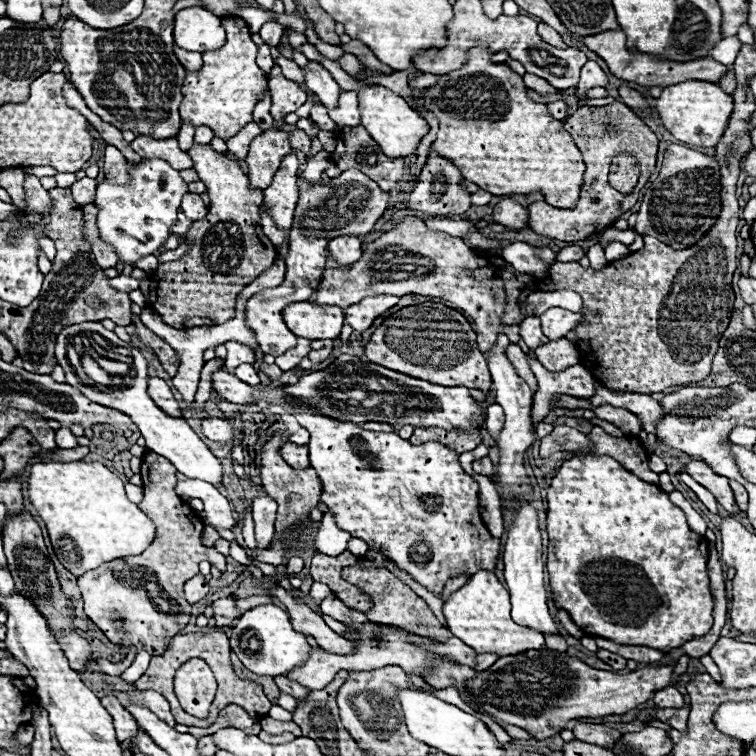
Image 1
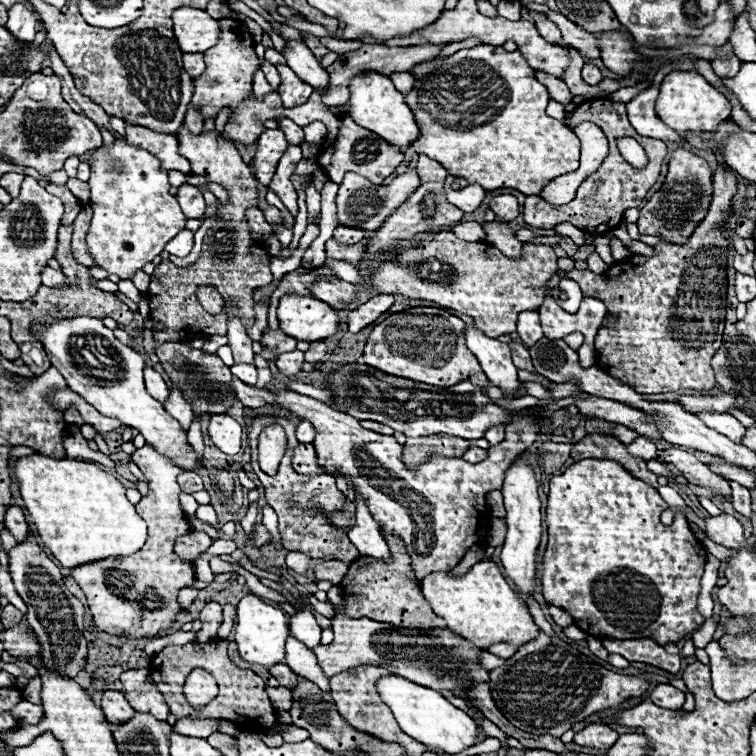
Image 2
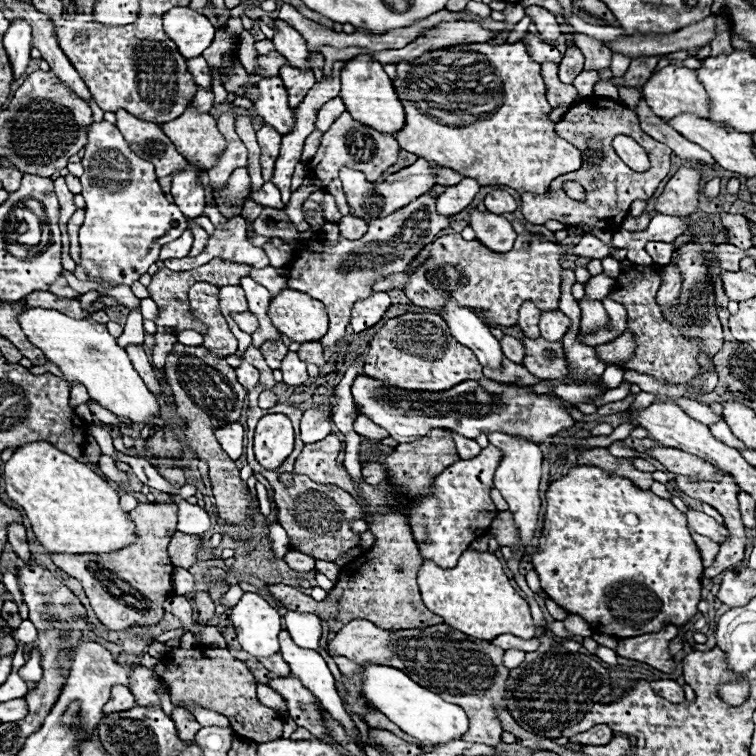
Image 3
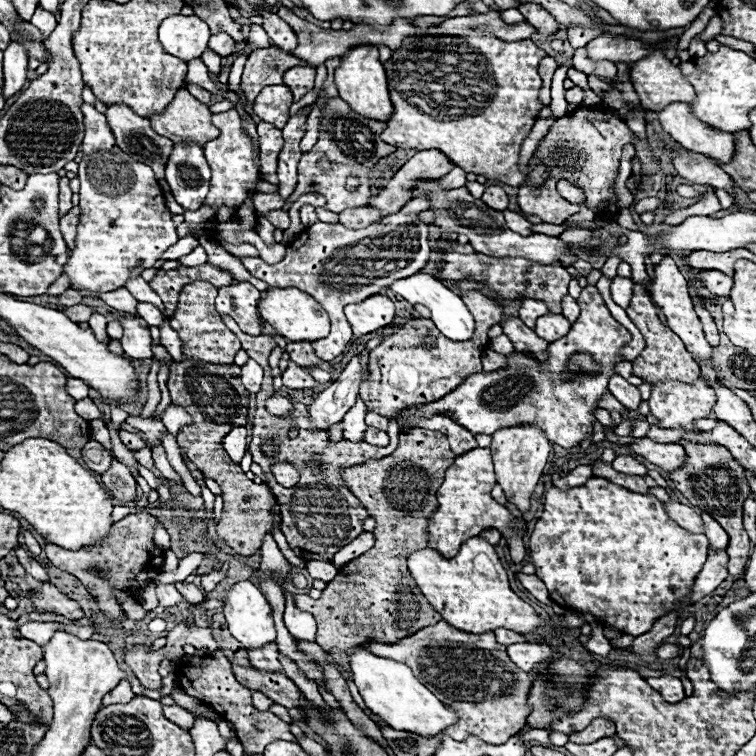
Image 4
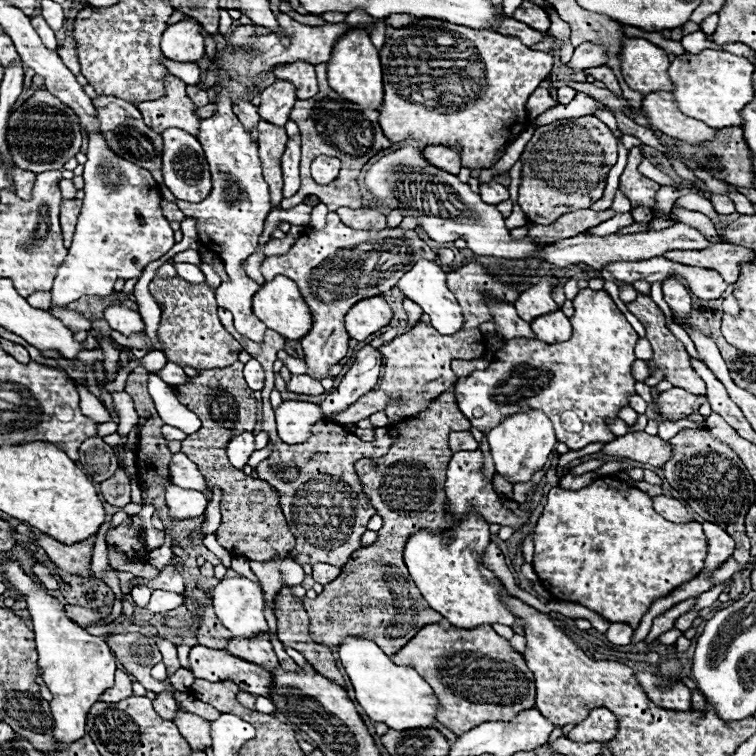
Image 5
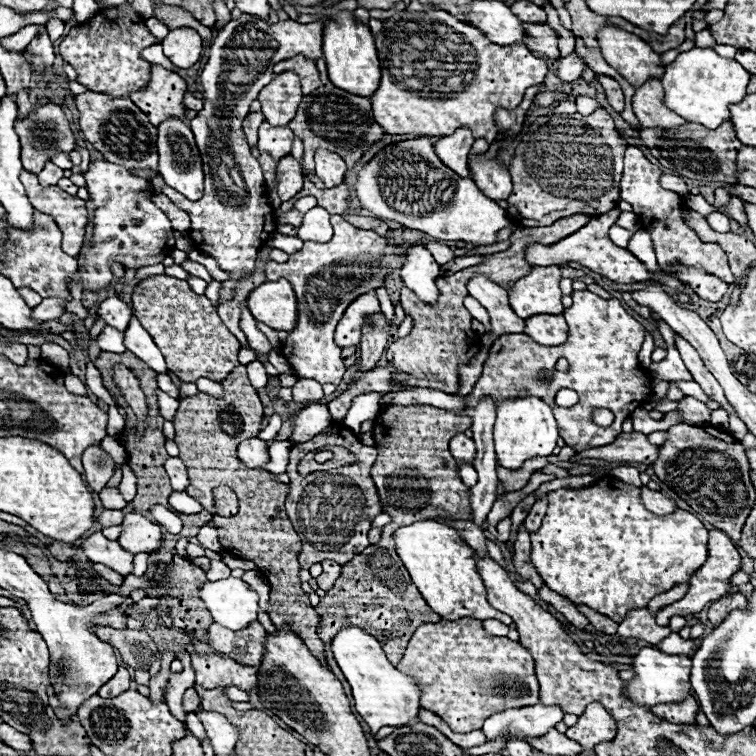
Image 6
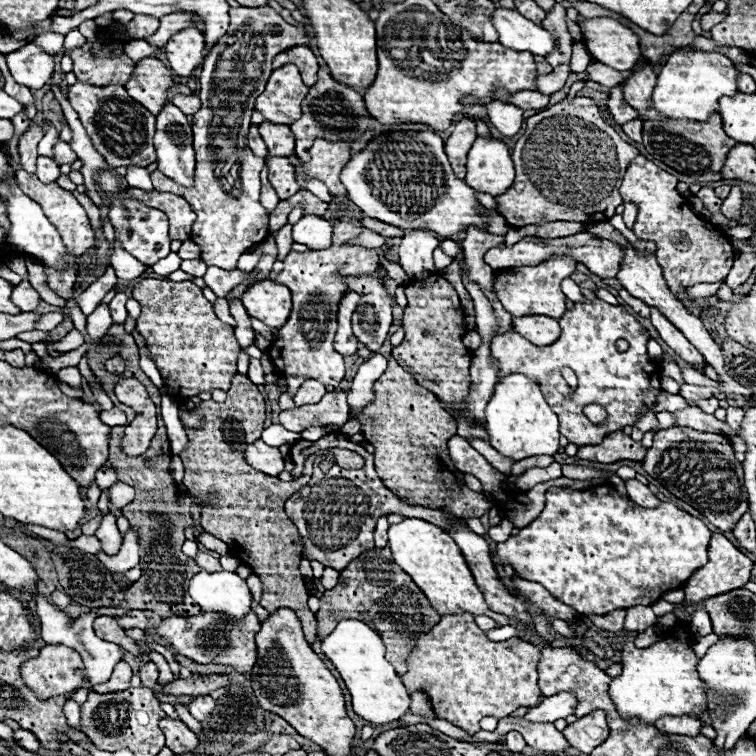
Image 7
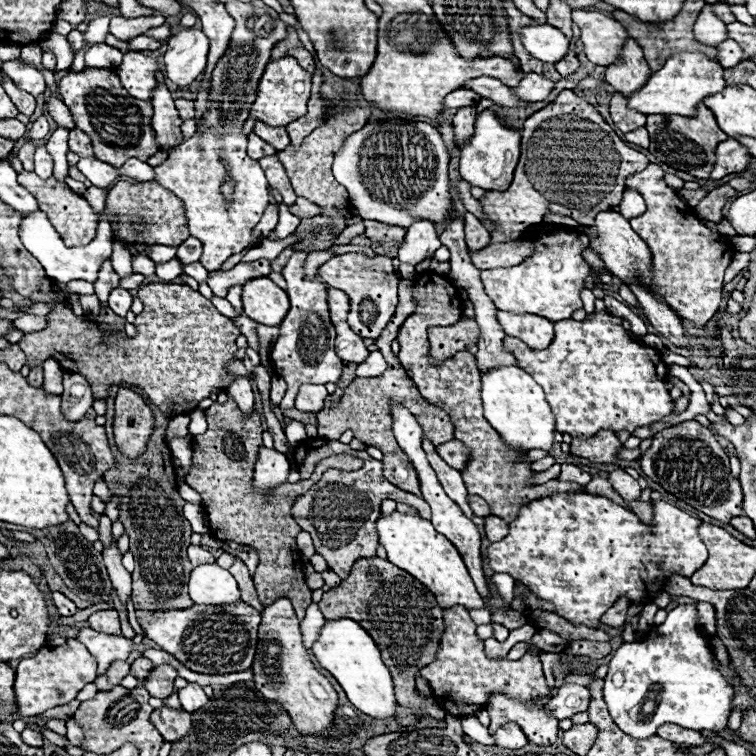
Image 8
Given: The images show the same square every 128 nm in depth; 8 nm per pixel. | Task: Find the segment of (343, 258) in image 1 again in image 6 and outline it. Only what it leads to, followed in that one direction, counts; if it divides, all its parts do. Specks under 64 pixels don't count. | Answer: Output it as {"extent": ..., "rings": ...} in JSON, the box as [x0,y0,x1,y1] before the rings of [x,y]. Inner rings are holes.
{"extent":[344,214,390,234],"rings":[[[346,214],[346,216],[344,216],[344,220],[346,220],[346,222],[350,222],[350,224],[354,224],[354,226],[358,226],[358,228],[374,230],[374,232],[378,232],[378,234],[386,234],[386,232],[390,230],[390,228],[388,228],[388,224],[386,224],[384,220],[380,220],[380,218],[358,216],[358,214]]]}

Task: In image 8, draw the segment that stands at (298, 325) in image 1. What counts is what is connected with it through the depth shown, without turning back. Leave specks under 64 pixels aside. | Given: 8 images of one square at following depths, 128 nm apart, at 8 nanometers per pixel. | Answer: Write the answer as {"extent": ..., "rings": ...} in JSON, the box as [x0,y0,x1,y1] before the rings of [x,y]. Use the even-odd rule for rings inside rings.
{"extent":[244,278,290,326],"rings":[[[254,278],[244,284],[244,314],[258,324],[278,326],[288,314],[290,298],[270,278]]]}

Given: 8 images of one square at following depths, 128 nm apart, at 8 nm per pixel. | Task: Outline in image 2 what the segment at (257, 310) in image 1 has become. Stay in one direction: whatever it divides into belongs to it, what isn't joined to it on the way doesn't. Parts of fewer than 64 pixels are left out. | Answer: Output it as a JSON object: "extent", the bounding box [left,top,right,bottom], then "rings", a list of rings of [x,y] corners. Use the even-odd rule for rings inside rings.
{"extent":[260,170,420,356],"rings":[[[416,170],[406,172],[402,176],[396,176],[392,184],[378,186],[370,184],[364,176],[356,172],[348,172],[344,176],[344,182],[340,184],[338,196],[336,196],[336,220],[338,226],[352,226],[360,230],[378,230],[378,226],[384,224],[384,220],[420,186],[420,178]],[[266,328],[262,332],[262,340],[260,342],[262,342],[262,346],[270,348],[278,356],[278,354],[284,354],[284,350],[296,350],[296,342],[298,340],[290,338],[282,330],[270,330],[270,328]]]}

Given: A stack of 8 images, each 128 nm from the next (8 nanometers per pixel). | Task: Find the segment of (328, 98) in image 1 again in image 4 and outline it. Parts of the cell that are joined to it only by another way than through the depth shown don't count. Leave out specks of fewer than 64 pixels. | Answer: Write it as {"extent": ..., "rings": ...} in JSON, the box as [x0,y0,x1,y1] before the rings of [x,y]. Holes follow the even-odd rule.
{"extent":[258,10,298,54],"rings":[[[258,10],[258,14],[264,18],[264,24],[262,24],[262,26],[264,26],[264,30],[268,32],[272,44],[278,46],[278,48],[282,48],[284,52],[292,54],[292,52],[296,50],[296,46],[298,46],[298,38],[294,36],[294,30],[292,30],[282,18],[278,18],[278,16],[272,14],[272,12]]]}

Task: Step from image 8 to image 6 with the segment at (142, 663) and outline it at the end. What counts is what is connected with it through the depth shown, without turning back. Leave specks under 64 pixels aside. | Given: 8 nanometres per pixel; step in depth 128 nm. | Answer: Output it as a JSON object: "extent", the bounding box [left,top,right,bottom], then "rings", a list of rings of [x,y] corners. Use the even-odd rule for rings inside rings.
{"extent":[150,652,174,702],"rings":[[[164,652],[162,654],[162,668],[158,672],[156,678],[150,678],[150,700],[152,702],[166,702],[164,692],[168,686],[168,678],[170,678],[170,662],[174,660],[172,652]]]}

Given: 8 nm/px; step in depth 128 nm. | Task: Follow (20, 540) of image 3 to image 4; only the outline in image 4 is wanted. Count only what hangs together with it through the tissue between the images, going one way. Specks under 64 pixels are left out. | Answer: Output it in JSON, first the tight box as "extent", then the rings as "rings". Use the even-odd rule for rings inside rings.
{"extent":[16,546,48,580],"rings":[[[16,546],[16,556],[18,556],[18,560],[20,560],[20,564],[24,566],[24,570],[32,576],[32,578],[36,578],[36,580],[48,580],[48,574],[46,574],[46,570],[28,554],[28,550],[24,550],[24,546]]]}

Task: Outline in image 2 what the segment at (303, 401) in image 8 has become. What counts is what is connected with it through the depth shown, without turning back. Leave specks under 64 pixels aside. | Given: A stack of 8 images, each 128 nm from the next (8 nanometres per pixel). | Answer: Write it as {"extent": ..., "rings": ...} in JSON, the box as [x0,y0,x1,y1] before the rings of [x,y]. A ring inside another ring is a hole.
{"extent":[276,350,304,376],"rings":[[[300,350],[284,352],[284,354],[280,354],[278,360],[276,360],[276,366],[278,366],[278,370],[280,370],[284,376],[294,376],[294,374],[298,374],[300,368],[302,368],[302,364],[304,364],[304,352],[300,352]]]}

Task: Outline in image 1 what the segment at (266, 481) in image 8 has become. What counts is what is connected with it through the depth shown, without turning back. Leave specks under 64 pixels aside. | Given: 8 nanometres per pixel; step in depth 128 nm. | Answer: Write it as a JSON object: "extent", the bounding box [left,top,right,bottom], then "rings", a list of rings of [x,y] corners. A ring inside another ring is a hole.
{"extent":[202,418,236,442],"rings":[[[202,418],[202,432],[206,438],[214,440],[214,442],[230,442],[234,440],[236,436],[236,430],[234,430],[234,424],[230,420],[224,420],[224,418]]]}

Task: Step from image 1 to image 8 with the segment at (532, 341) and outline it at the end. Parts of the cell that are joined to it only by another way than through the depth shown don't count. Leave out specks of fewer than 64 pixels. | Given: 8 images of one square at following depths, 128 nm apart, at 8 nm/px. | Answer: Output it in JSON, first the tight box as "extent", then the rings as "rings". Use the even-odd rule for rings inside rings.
{"extent":[482,230,590,322],"rings":[[[560,230],[556,234],[536,234],[526,232],[522,238],[534,242],[534,254],[522,264],[512,268],[492,268],[482,270],[482,282],[486,294],[492,298],[498,310],[512,314],[538,314],[552,322],[570,318],[574,310],[582,308],[580,290],[584,288],[584,278],[590,274],[582,258],[582,250],[590,244],[588,236],[578,230]]]}

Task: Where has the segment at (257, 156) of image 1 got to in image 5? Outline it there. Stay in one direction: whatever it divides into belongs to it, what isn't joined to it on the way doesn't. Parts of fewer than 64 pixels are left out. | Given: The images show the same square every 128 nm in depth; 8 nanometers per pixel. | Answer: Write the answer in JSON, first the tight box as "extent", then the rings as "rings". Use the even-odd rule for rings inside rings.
{"extent":[258,120,288,204],"rings":[[[260,120],[260,124],[258,124],[258,146],[260,146],[260,160],[262,160],[264,180],[270,186],[272,204],[280,204],[280,200],[282,200],[280,158],[284,154],[286,142],[288,142],[288,136],[286,136],[284,128]]]}

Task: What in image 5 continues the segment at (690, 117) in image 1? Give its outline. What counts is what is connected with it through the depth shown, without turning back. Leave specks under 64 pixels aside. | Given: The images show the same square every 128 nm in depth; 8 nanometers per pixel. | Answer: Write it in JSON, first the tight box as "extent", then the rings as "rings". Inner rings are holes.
{"extent":[622,38,674,96],"rings":[[[626,38],[622,44],[622,74],[626,84],[642,96],[652,92],[674,92],[668,76],[668,54],[644,38]]]}

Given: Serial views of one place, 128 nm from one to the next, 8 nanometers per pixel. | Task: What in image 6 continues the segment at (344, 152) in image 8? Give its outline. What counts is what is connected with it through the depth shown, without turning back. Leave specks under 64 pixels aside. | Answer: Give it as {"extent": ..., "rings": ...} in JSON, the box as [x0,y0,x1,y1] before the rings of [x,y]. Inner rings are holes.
{"extent":[356,138,510,246],"rings":[[[414,138],[414,140],[396,142],[396,144],[386,146],[382,152],[378,152],[358,172],[356,194],[362,202],[362,208],[370,210],[376,218],[394,220],[398,224],[404,224],[406,228],[426,232],[438,242],[464,240],[474,246],[490,246],[498,242],[496,238],[498,230],[510,224],[508,212],[502,210],[494,200],[486,198],[470,178],[460,178],[458,174],[454,174],[448,166],[440,162],[440,158],[434,154],[434,144],[430,138]]]}

